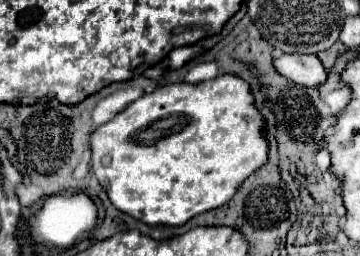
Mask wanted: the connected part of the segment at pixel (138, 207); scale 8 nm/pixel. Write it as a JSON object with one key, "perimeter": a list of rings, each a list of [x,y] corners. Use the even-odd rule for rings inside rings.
{"perimeter":[[[230,73],[198,85],[176,83],[156,87],[152,93],[130,103],[112,121],[98,127],[90,143],[92,171],[114,207],[148,225],[184,225],[194,215],[228,203],[236,189],[268,161],[270,149],[264,117],[256,107],[250,85]]]}

